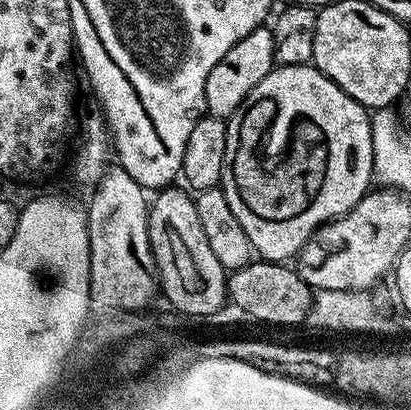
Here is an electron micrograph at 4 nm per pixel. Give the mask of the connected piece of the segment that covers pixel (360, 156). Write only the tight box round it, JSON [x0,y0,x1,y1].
[230,64,375,262]

